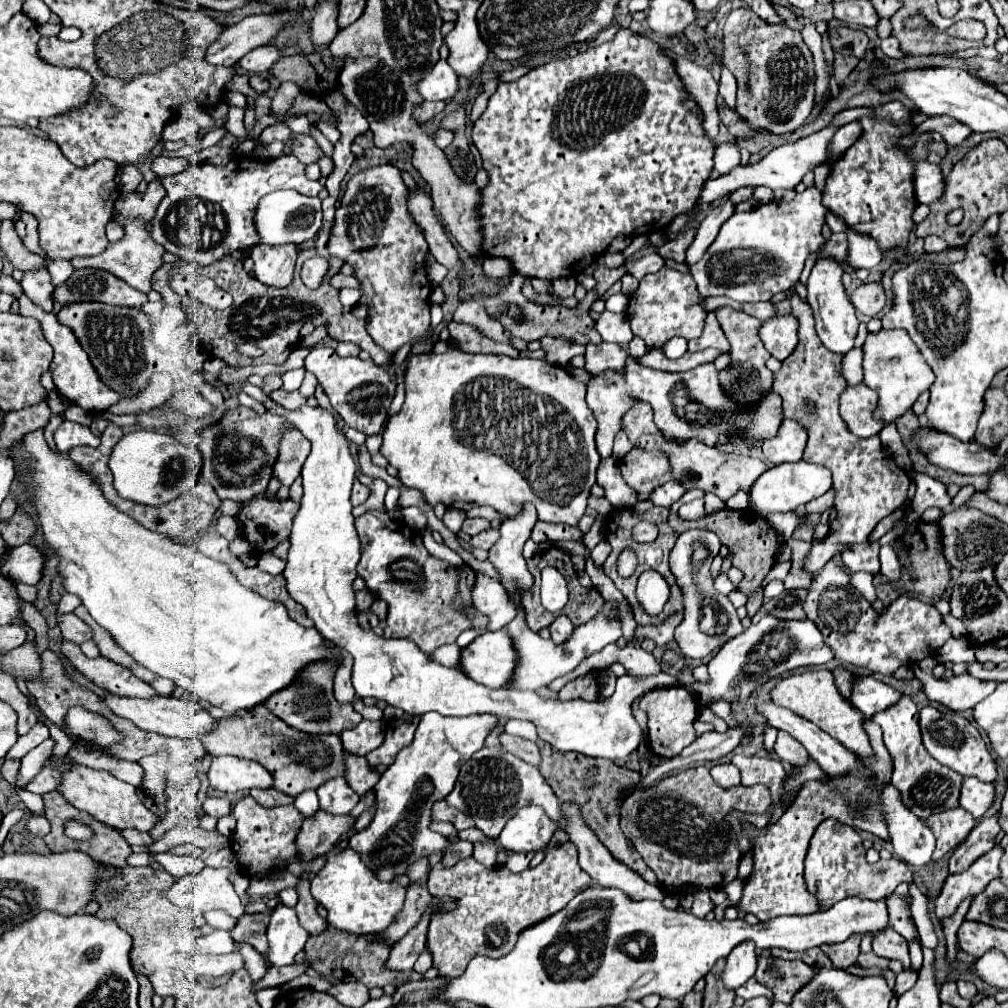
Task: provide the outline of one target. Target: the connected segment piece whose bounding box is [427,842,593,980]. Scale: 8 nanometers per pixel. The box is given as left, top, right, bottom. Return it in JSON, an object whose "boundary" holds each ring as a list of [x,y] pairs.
{"boundary":[[[571,842],[549,848],[545,860],[537,868],[523,870],[519,874],[509,872],[505,866],[487,868],[475,858],[465,858],[451,868],[435,866],[427,880],[429,892],[437,902],[443,898],[453,898],[457,902],[451,912],[437,906],[437,912],[431,914],[427,948],[433,956],[437,976],[445,980],[461,976],[469,960],[479,954],[493,958],[509,954],[519,932],[559,912],[573,896],[591,884],[593,880],[581,872],[581,866],[577,864],[577,848],[573,848]]]}

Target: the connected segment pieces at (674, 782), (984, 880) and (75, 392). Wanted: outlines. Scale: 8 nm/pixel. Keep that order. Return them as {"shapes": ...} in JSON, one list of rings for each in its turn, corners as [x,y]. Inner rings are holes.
{"shapes":[[[[705,766],[683,770],[671,776],[665,776],[655,786],[649,786],[641,792],[635,792],[621,804],[621,830],[633,842],[635,850],[641,854],[645,864],[657,874],[659,884],[665,888],[667,894],[683,892],[683,886],[699,886],[699,888],[725,888],[729,882],[737,878],[741,850],[737,846],[735,834],[731,834],[731,824],[725,822],[725,816],[733,810],[751,812],[751,814],[765,814],[771,806],[769,788],[763,784],[755,786],[733,786],[721,788],[711,778]]],[[[995,846],[985,856],[977,858],[977,862],[973,862],[973,866],[969,866],[965,872],[951,874],[945,880],[941,894],[935,898],[937,918],[951,918],[957,906],[965,898],[973,898],[981,894],[991,880],[999,878],[1001,876],[1001,870],[999,870],[1001,856],[1003,856],[1003,848]]],[[[21,294],[21,296],[17,298],[17,302],[19,306],[21,306],[21,316],[31,316],[31,318],[35,318],[35,320],[41,324],[41,330],[43,330],[47,342],[53,346],[55,358],[53,358],[53,362],[51,362],[51,376],[53,376],[53,382],[55,382],[57,390],[59,390],[71,404],[75,402],[75,404],[81,406],[83,410],[97,414],[97,412],[105,412],[109,406],[117,404],[119,398],[123,398],[119,392],[113,392],[111,388],[107,388],[107,386],[99,380],[99,376],[97,376],[97,372],[95,372],[89,356],[87,356],[85,350],[81,348],[79,340],[77,340],[75,334],[71,332],[71,328],[67,328],[65,324],[61,324],[61,322],[57,320],[57,316],[53,316],[51,312],[47,314],[41,306],[33,304],[25,294]]]]}

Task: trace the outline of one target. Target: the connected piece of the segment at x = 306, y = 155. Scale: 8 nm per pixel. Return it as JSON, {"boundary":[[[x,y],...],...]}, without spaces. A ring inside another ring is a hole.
{"boundary":[[[293,134],[293,156],[297,156],[299,162],[303,164],[315,164],[319,162],[325,154],[311,136],[303,134]]]}

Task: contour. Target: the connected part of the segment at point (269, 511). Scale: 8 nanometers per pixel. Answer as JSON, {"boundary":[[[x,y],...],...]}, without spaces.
{"boundary":[[[257,498],[247,502],[237,518],[243,524],[243,538],[251,544],[255,554],[271,552],[279,542],[289,538],[293,516],[299,504],[293,500],[265,500]]]}

